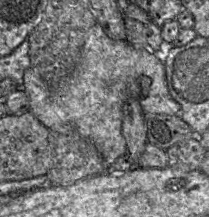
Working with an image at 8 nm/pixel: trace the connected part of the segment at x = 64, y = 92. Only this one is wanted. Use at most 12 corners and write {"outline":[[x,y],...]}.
{"outline":[[89,29],[51,90],[29,67],[29,112],[90,140],[106,167],[127,153],[122,108],[180,117],[164,63]]}

